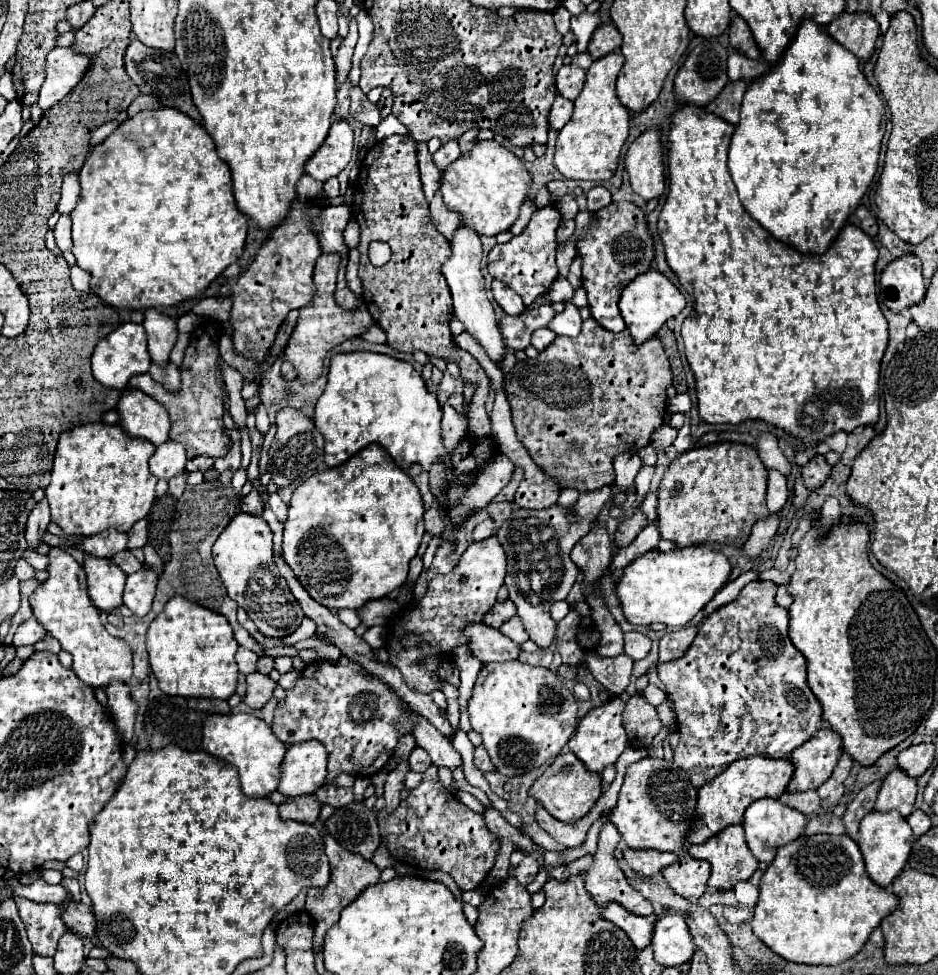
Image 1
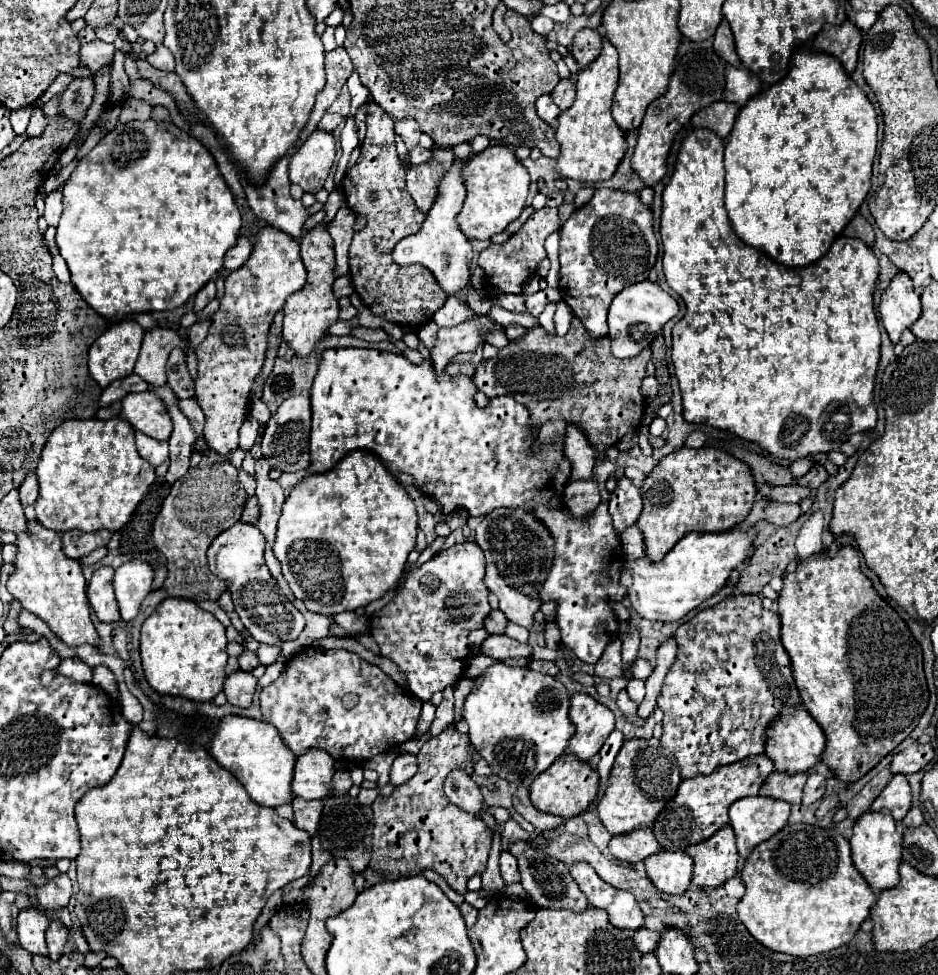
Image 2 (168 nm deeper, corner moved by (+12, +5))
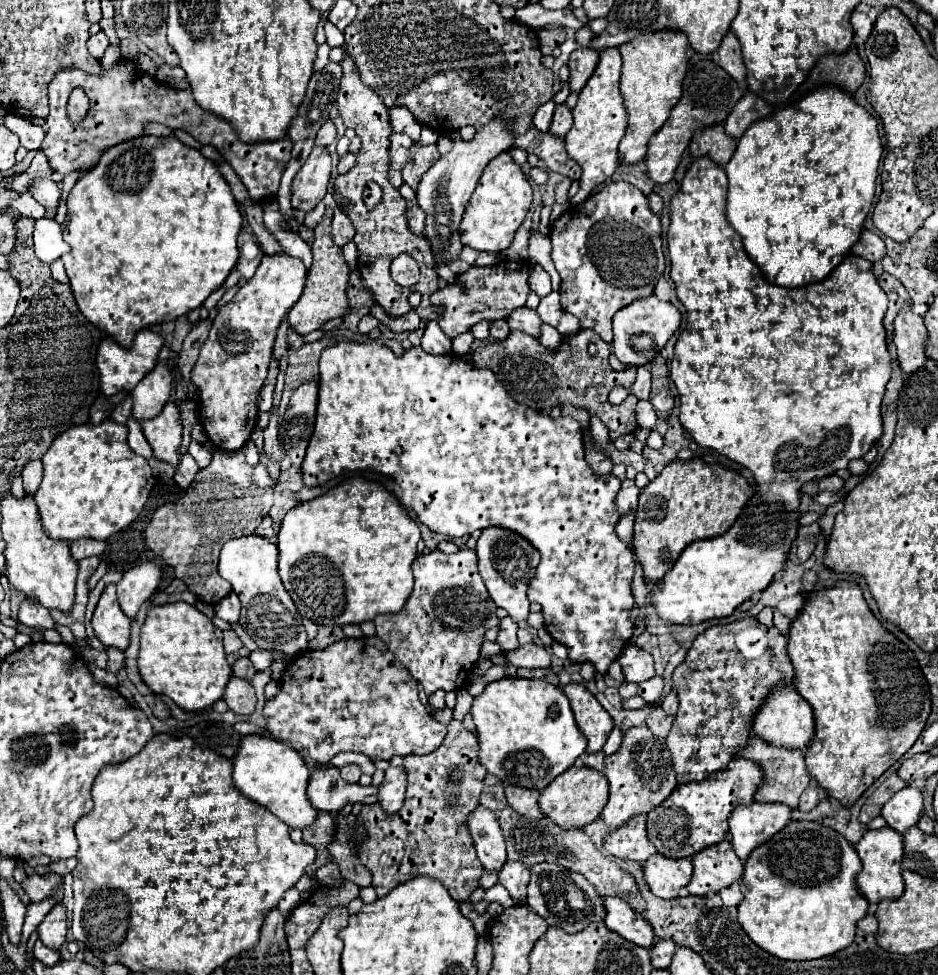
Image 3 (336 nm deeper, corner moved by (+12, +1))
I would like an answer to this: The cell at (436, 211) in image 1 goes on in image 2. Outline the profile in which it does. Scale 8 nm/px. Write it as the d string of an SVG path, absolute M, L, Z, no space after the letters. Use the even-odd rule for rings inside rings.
M434 146L432 150L434 150L434 158L430 158L430 162L422 166L412 166L406 172L408 192L416 200L416 206L422 214L428 214L428 210L432 208L434 200L438 198L440 180L452 168L454 158L456 158L452 150L440 150Z

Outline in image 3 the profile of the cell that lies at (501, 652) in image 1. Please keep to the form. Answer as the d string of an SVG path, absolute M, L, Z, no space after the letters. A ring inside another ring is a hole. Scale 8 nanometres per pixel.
M538 644L520 646L518 650L512 650L510 654L506 654L506 660L508 664L524 666L524 668L550 668L552 664L550 652Z

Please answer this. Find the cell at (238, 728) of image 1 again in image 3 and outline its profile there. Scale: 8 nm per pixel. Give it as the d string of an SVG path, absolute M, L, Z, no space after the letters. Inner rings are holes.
M246 736L242 738L242 744L232 762L234 762L234 784L244 796L250 796L250 800L268 808L290 828L304 830L310 824L314 824L318 810L310 806L310 800L306 796L312 770L306 766L304 758L292 746L276 742L274 738L268 736Z

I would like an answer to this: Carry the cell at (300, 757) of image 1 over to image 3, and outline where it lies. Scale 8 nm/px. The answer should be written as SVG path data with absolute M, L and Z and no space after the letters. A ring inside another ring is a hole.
M338 768L316 770L308 784L308 798L316 810L338 812L346 804L362 802L366 796L376 794L376 786L350 784L340 778Z

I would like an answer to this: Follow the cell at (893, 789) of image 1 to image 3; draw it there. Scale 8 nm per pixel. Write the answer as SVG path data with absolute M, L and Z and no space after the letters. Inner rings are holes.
M908 786L900 792L896 792L884 806L882 806L882 818L886 818L888 826L896 832L904 834L908 828L916 826L922 818L922 794L920 790Z

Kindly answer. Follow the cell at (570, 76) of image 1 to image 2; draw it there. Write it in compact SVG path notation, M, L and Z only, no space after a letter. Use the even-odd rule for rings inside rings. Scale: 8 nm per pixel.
M562 78L558 84L556 84L556 88L552 90L552 100L560 106L560 110L566 110L568 106L572 106L572 102L574 102L574 96L576 96L576 86L574 86L574 82L570 80L570 78Z

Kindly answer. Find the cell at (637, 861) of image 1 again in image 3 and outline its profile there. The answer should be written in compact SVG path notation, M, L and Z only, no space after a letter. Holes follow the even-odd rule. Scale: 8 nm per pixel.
M634 816L626 822L626 826L608 832L604 838L604 848L616 858L646 862L656 852L646 838L646 816Z

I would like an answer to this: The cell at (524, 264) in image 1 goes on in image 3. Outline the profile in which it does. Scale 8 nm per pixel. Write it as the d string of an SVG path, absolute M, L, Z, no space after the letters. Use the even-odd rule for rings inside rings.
M502 262L492 268L470 266L470 270L460 274L454 284L448 284L446 288L430 296L432 306L442 308L438 316L442 332L450 340L454 340L456 336L468 332L474 324L482 320L496 320L496 318L508 320L516 308L522 308L526 304L526 298L530 294L528 274L530 274L528 262Z

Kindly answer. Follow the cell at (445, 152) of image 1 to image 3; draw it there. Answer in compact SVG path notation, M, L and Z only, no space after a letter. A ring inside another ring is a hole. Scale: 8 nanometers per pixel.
M392 132L390 134L390 170L388 170L388 180L390 184L398 190L398 172L402 170L402 166L406 164L406 160L410 158L410 146L412 146L412 138L406 134L398 134Z

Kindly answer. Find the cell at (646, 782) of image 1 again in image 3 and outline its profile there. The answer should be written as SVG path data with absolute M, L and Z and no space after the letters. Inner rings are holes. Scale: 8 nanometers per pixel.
M636 726L624 734L620 750L604 758L604 776L610 782L610 800L602 810L602 820L610 828L622 826L632 816L648 814L652 808L662 804L666 796L678 786L666 740L656 738L648 726ZM654 764L668 764L668 766L654 766Z

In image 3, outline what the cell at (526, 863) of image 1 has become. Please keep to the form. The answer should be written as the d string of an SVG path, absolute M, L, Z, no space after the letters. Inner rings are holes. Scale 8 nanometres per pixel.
M510 862L502 868L502 874L498 876L498 882L510 892L512 900L516 904L526 902L526 886L530 878L530 868L522 866L522 862Z

